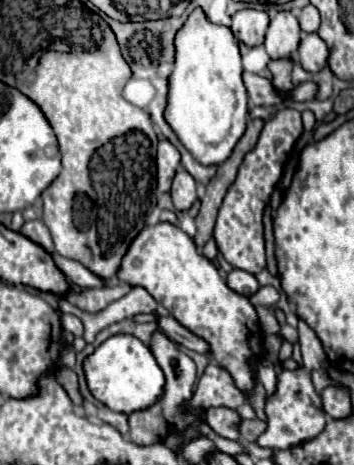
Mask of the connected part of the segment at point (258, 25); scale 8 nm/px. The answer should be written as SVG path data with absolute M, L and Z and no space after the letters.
M245 8L233 16L231 30L247 46L259 46L265 38L269 16L263 10Z

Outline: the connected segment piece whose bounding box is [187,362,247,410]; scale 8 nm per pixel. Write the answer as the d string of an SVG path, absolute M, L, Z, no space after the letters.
M209 362L203 376L197 382L197 390L187 406L195 410L205 410L211 406L225 406L237 410L245 404L245 392L235 386L231 374L217 362Z

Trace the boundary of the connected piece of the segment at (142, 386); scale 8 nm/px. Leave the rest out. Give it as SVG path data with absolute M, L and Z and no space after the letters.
M117 334L101 342L95 352L83 360L83 370L89 392L107 408L123 414L151 406L161 396L165 384L165 376L161 374L151 350L131 334Z

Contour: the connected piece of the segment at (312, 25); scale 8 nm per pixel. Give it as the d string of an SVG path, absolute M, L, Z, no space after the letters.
M305 6L301 10L301 16L299 16L299 24L301 24L301 30L303 32L317 32L319 28L319 12L315 6Z

